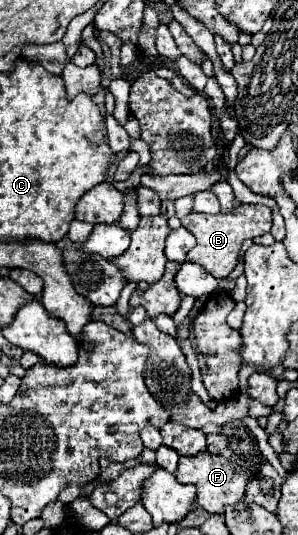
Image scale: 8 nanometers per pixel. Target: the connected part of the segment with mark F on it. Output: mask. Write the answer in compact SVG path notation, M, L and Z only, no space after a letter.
M249 432L245 438L237 436L237 448L229 448L229 452L221 452L219 456L211 456L207 450L197 456L179 456L179 468L175 476L181 484L197 486L197 504L201 508L211 514L221 514L227 504L237 504L243 500L245 488L261 464L263 456L259 452L255 436Z

